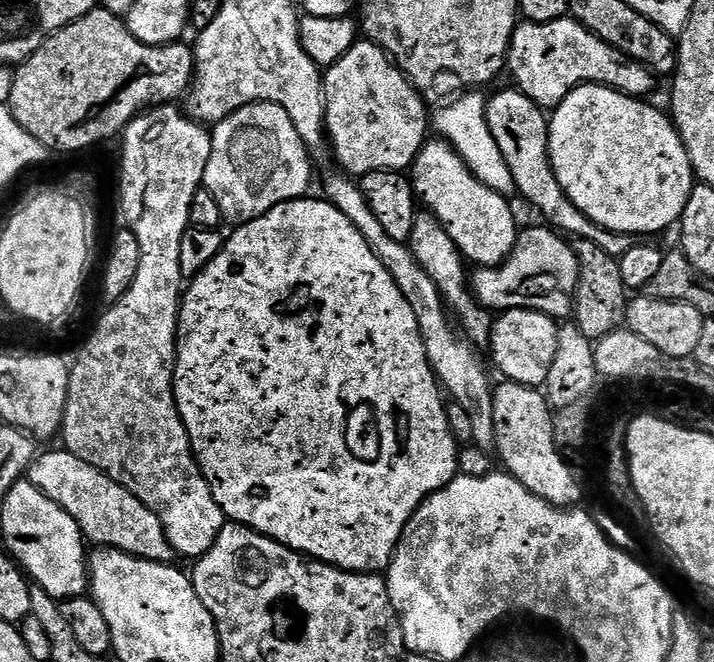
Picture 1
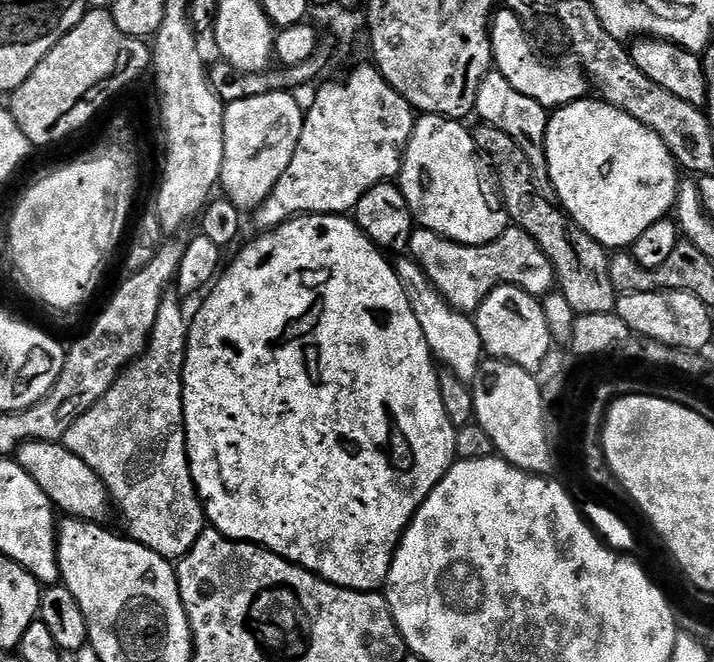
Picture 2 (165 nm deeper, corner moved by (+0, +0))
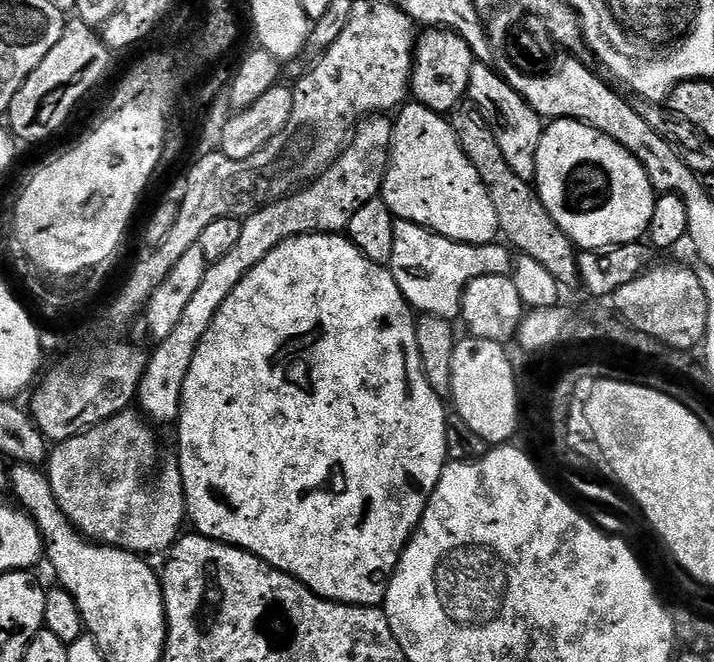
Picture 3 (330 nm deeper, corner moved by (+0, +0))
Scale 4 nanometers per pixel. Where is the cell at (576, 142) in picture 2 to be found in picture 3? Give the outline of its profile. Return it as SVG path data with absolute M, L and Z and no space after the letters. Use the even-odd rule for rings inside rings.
M553 120L545 127L536 155L534 187L556 225L580 250L637 243L647 233L658 199L658 193L652 188L650 178L638 158L618 146L614 138L594 130L581 120Z

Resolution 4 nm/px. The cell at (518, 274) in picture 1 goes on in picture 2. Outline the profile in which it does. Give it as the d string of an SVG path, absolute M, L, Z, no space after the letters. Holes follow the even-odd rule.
M509 226L489 244L459 244L437 232L417 227L408 243L408 252L446 303L465 314L474 314L480 303L501 284L521 288L537 298L547 296L556 284L552 260L542 254L538 242L526 230L515 226Z

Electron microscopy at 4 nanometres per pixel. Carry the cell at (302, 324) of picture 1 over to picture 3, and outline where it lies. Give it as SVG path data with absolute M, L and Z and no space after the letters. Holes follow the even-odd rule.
M311 232L305 236L295 236L289 240L284 240L278 246L274 246L274 250L270 250L270 254L266 254L266 258L262 258L262 262L258 262L258 266L249 270L242 278L242 282L238 282L238 286L234 286L234 290L228 295L226 302L222 302L218 314L214 314L206 334L202 334L202 338L198 342L194 362L190 362L190 374L186 374L186 382L180 399L180 418L178 421L178 429L180 428L178 467L184 483L186 512L190 517L190 524L196 527L193 529L201 536L220 540L224 544L233 544L236 548L241 548L258 558L262 558L270 566L293 576L299 584L305 584L314 595L320 596L324 600L334 600L337 604L359 604L362 608L375 608L383 605L384 596L388 593L388 581L392 579L392 574L400 561L400 555L411 540L412 533L420 525L420 519L424 517L428 500L434 494L434 490L442 478L445 464L449 463L448 451L446 450L446 426L448 425L449 413L444 412L445 401L438 394L434 394L434 390L430 390L430 382L426 382L426 374L422 370L422 358L418 354L416 322L417 317L414 315L414 309L402 294L402 290L398 290L398 282L394 282L391 271L383 264L370 262L370 258L366 258L366 254L362 254L362 250L358 250L358 246L354 246L347 235Z

